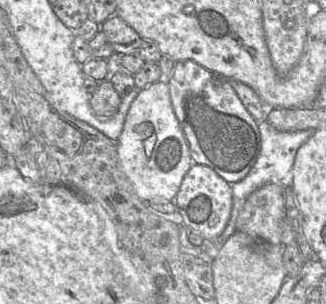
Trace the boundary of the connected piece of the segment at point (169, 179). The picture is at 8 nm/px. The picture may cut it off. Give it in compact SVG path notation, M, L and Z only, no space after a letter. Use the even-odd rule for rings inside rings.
M161 79L140 89L127 113L117 151L123 170L141 200L175 198L185 174L195 163L175 116L166 80Z

